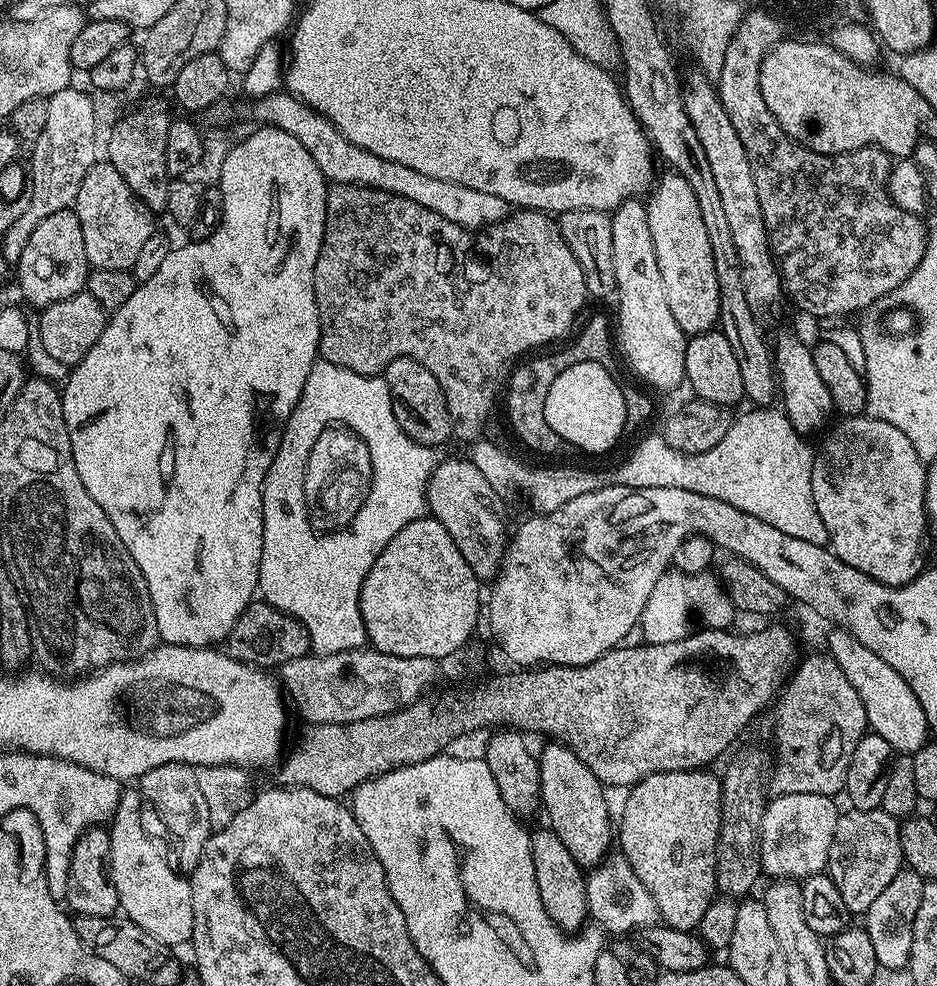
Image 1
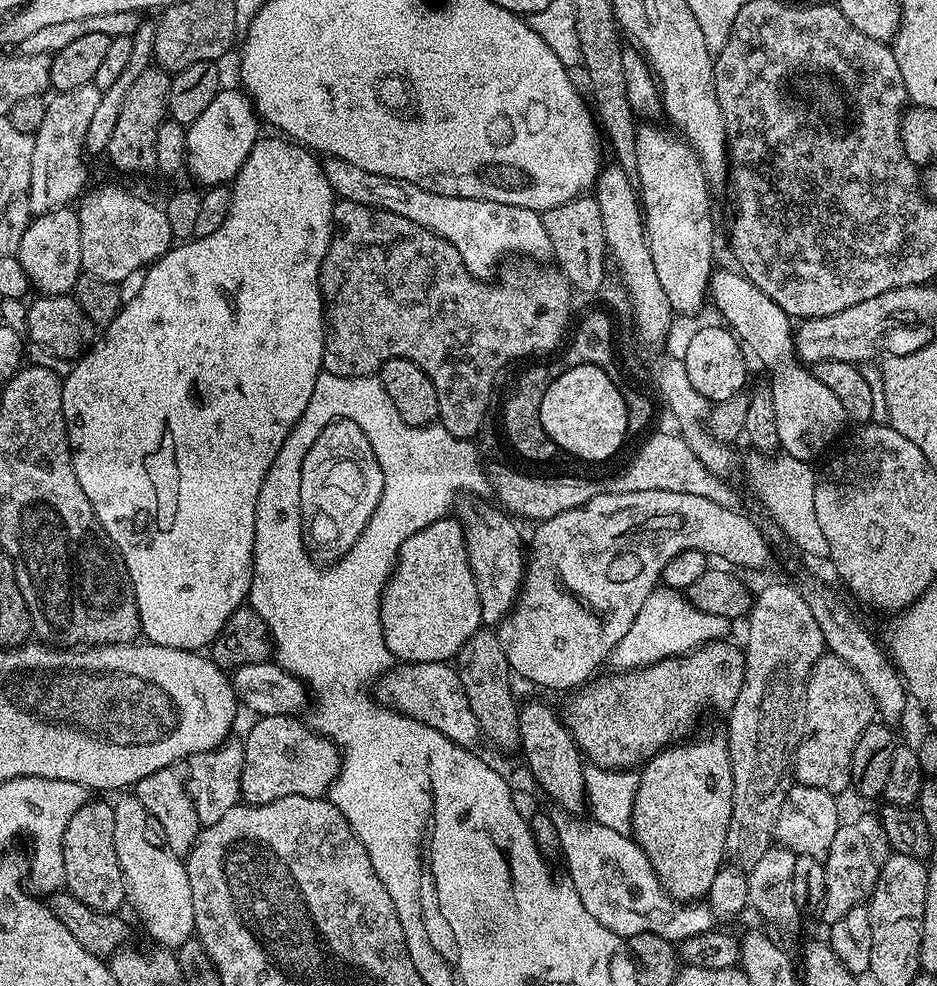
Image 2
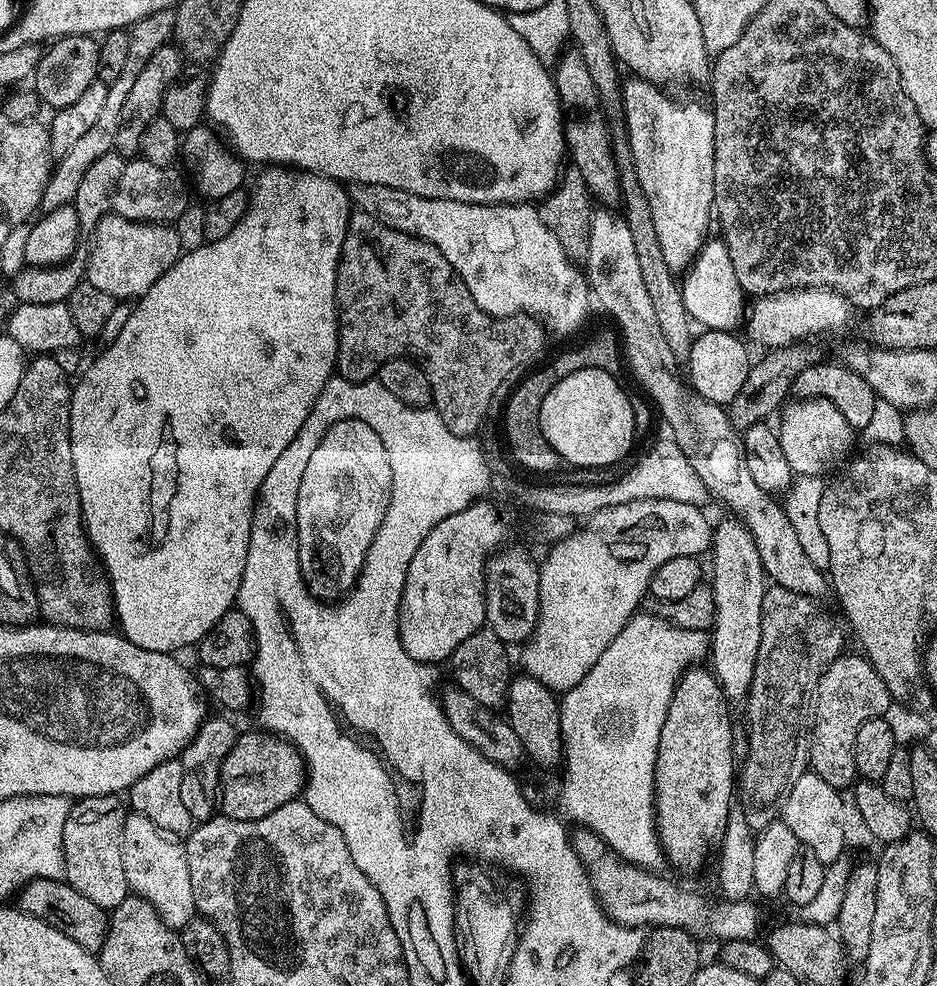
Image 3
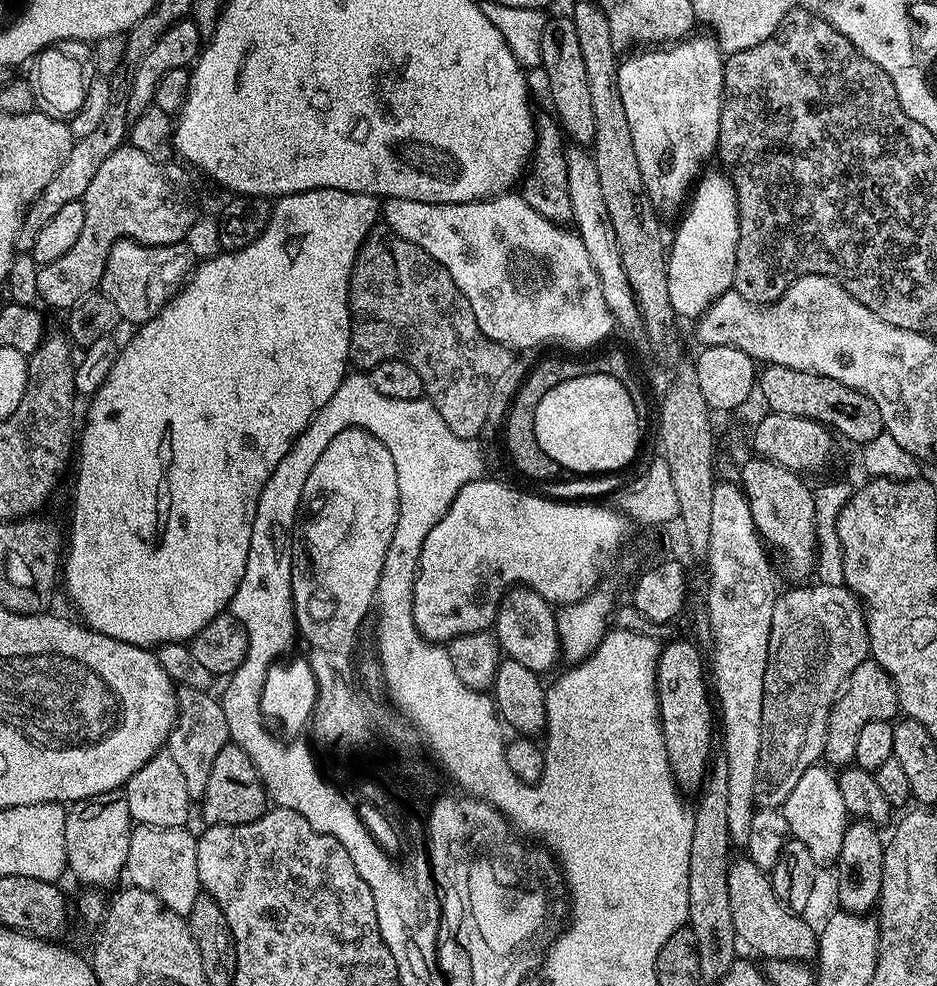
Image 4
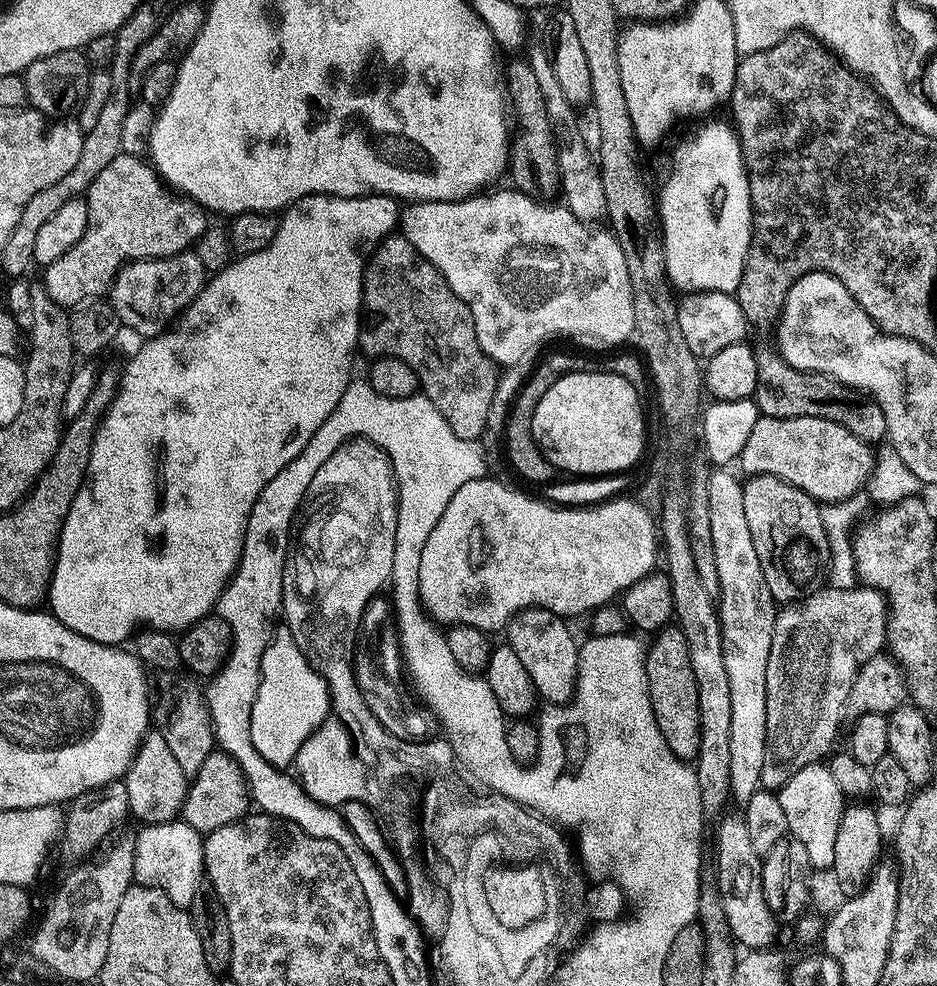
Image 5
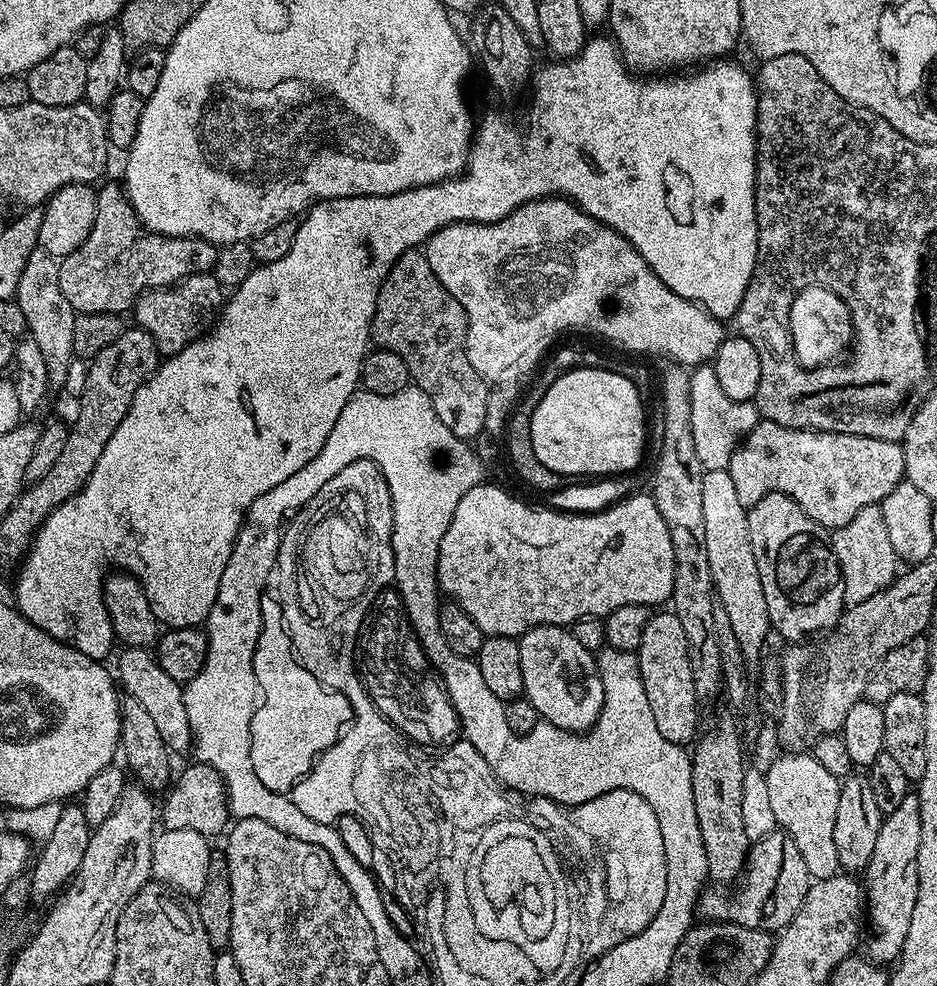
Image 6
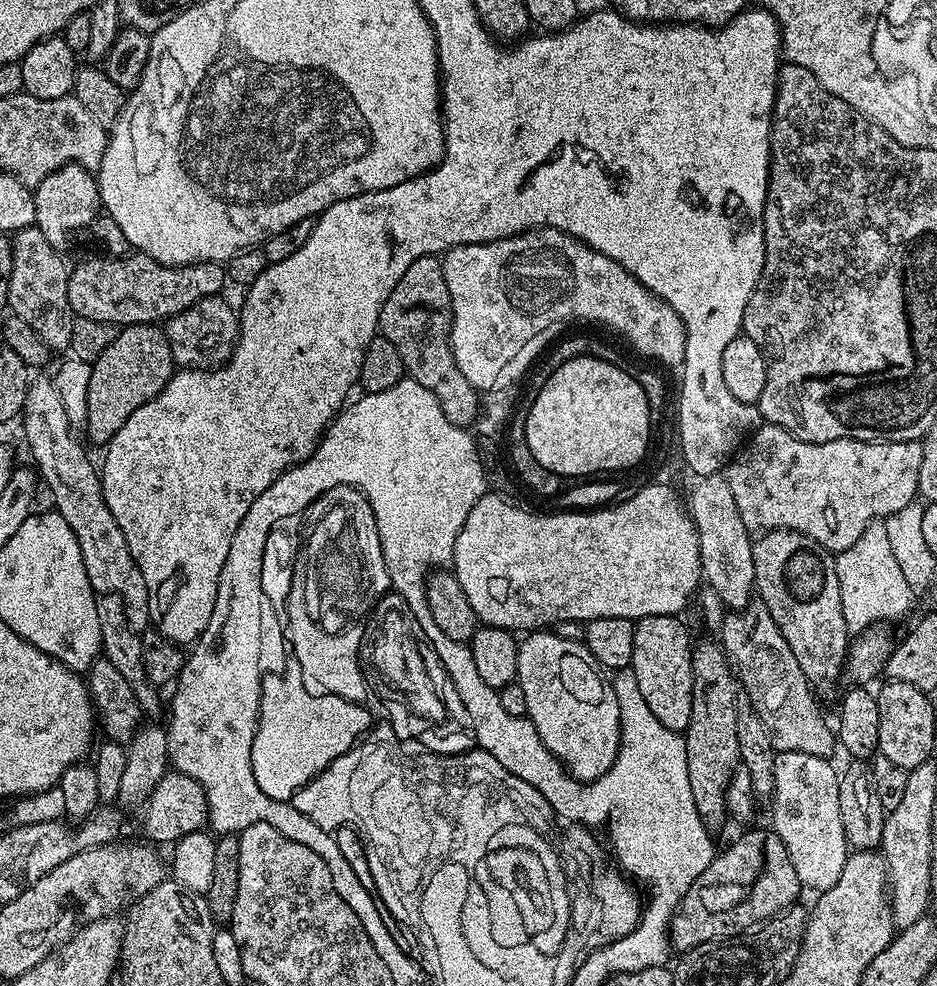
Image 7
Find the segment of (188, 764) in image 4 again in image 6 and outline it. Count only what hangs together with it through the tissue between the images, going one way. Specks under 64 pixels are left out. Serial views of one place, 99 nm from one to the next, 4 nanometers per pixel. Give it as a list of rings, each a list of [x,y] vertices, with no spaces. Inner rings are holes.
[[[147,648],[123,649],[124,653],[117,662],[115,671],[118,673],[118,684],[133,700],[137,700],[150,714],[154,721],[158,734],[162,734],[162,742],[168,748],[169,753],[184,752],[193,747],[192,731],[190,730],[190,718],[187,717],[186,702],[184,701],[184,689],[177,680],[170,678],[166,670],[156,661],[155,655]]]

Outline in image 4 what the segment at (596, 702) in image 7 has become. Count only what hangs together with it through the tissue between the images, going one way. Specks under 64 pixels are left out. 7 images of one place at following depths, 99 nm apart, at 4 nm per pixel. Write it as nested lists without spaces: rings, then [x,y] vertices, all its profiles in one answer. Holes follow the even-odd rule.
[[[513,586],[505,592],[496,611],[494,635],[507,659],[522,662],[522,666],[534,673],[545,674],[555,666],[556,659],[561,659],[556,612],[553,605],[530,586]]]

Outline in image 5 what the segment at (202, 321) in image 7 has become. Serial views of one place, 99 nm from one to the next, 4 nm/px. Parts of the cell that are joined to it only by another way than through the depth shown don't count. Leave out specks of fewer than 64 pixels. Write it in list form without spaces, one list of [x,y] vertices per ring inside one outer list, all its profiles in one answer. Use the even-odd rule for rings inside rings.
[[[192,250],[162,260],[136,260],[126,264],[116,276],[110,303],[127,331],[129,328],[143,338],[161,336],[195,302],[209,276],[202,266],[202,258]]]

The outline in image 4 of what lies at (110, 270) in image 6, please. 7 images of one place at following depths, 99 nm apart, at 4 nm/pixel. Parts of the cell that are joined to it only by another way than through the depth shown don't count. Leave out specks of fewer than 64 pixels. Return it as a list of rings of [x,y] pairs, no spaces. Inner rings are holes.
[[[125,146],[114,150],[114,154],[110,154],[110,158],[102,162],[102,166],[98,166],[98,174],[94,174],[90,186],[86,186],[86,194],[82,201],[86,210],[86,222],[82,222],[82,234],[78,234],[78,242],[74,242],[74,246],[70,246],[70,250],[66,250],[62,258],[54,258],[54,262],[38,267],[37,286],[41,301],[45,300],[52,308],[67,310],[82,298],[97,291],[102,274],[106,270],[106,258],[119,240],[136,240],[139,244],[154,246],[179,244],[183,241],[184,235],[198,218],[196,196],[192,193],[187,178],[182,173],[175,172],[170,165],[171,163],[142,154],[142,150]]]

